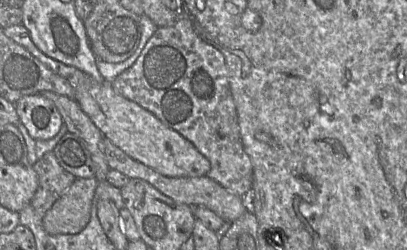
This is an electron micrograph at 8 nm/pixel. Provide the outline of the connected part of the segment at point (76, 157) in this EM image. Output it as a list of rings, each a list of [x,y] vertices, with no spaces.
[[[66,133],[53,149],[58,163],[76,178],[95,176],[95,165],[85,142],[75,134]]]

